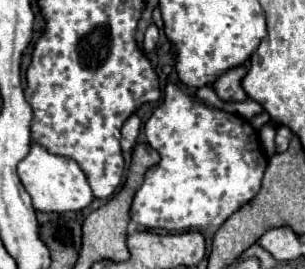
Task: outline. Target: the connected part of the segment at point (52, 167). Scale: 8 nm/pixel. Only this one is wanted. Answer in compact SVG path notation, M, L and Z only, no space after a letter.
M37 143L31 145L29 155L19 163L19 179L27 189L27 193L31 195L33 207L37 211L57 211L57 213L81 211L89 207L91 201L95 199L85 173L79 169L79 165L73 159L53 155Z

